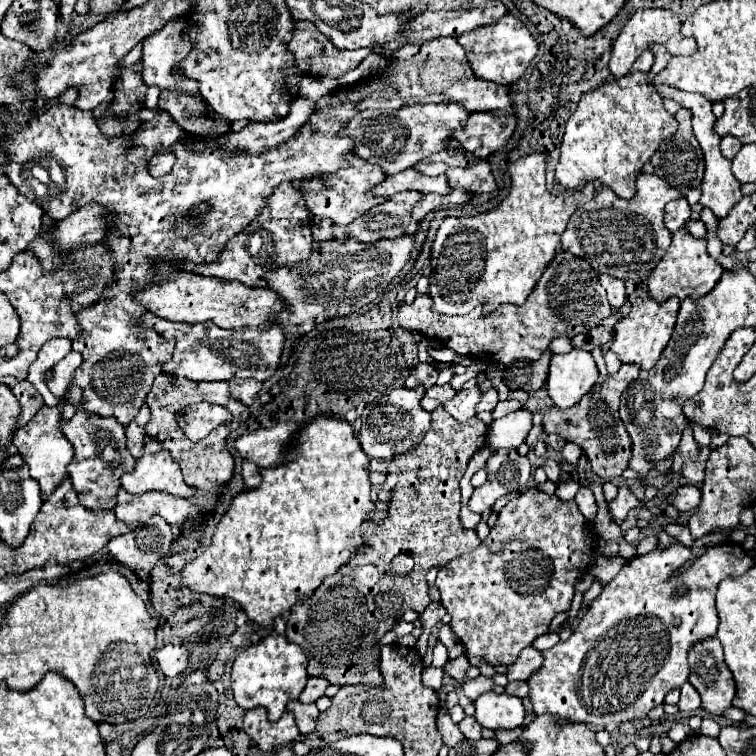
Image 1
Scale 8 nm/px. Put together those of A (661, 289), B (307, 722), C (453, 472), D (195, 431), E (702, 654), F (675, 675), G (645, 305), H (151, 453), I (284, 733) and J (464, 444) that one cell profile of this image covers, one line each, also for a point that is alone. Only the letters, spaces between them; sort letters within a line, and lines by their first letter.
A
B
C J
D
E
F
G
H
I

